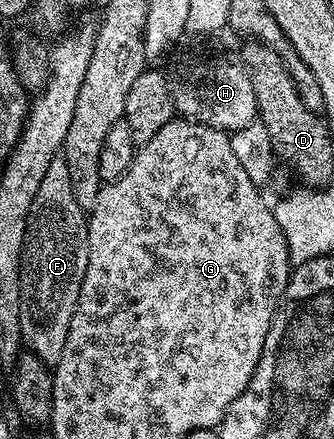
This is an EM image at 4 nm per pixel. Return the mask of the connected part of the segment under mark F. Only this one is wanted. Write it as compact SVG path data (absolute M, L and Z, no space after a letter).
M64 155L51 158L47 174L43 174L43 183L27 218L27 230L21 255L21 273L19 274L19 326L21 342L28 351L35 353L43 363L54 365L63 354L63 342L67 342L67 330L71 330L71 318L79 302L79 290L83 286L83 274L87 274L89 261L89 221L86 209L79 206L71 190L71 174L67 174L67 162Z

